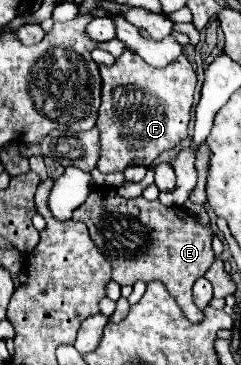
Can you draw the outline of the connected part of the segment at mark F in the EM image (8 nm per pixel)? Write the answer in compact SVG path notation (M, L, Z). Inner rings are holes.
M125 50L113 66L99 66L99 70L103 78L97 118L97 128L101 132L99 172L123 172L135 164L151 166L161 152L173 150L187 138L197 74L185 56L179 56L179 60L173 60L165 68L151 68L131 50Z

